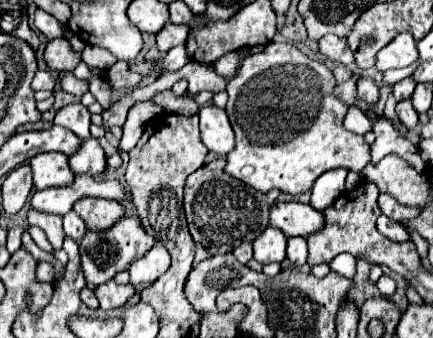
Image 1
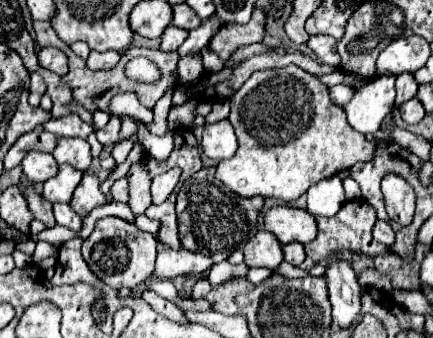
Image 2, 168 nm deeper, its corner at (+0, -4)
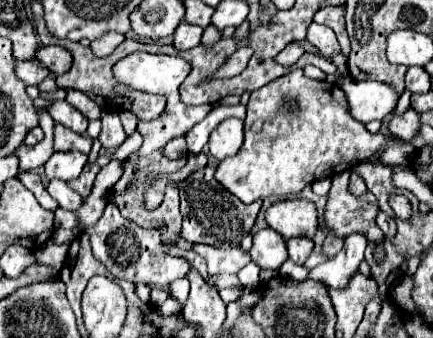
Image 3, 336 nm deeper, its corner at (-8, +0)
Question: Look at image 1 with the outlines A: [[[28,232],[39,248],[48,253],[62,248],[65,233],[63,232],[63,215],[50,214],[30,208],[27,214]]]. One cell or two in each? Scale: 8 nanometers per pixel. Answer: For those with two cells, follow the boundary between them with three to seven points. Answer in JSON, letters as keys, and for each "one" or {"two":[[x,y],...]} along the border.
{"A":{"two":[[30,226],[35,225],[39,227],[54,248]]}}

